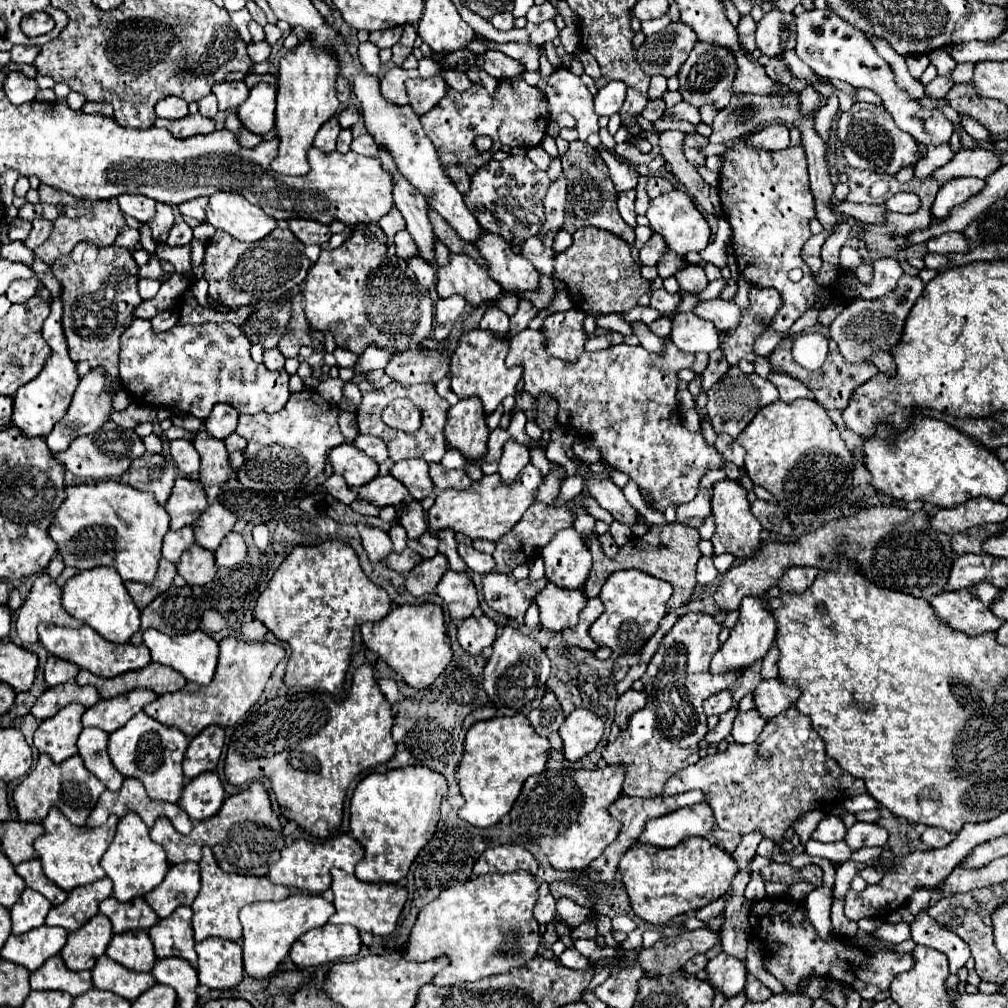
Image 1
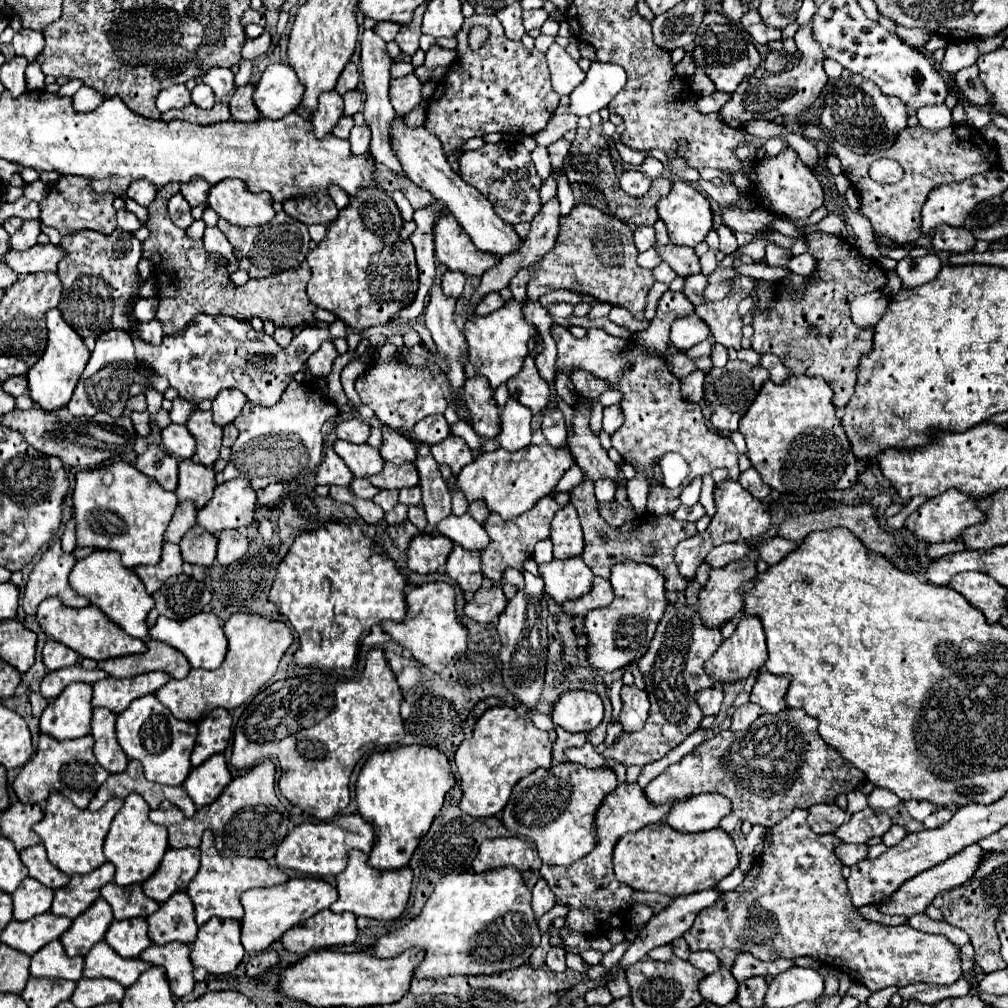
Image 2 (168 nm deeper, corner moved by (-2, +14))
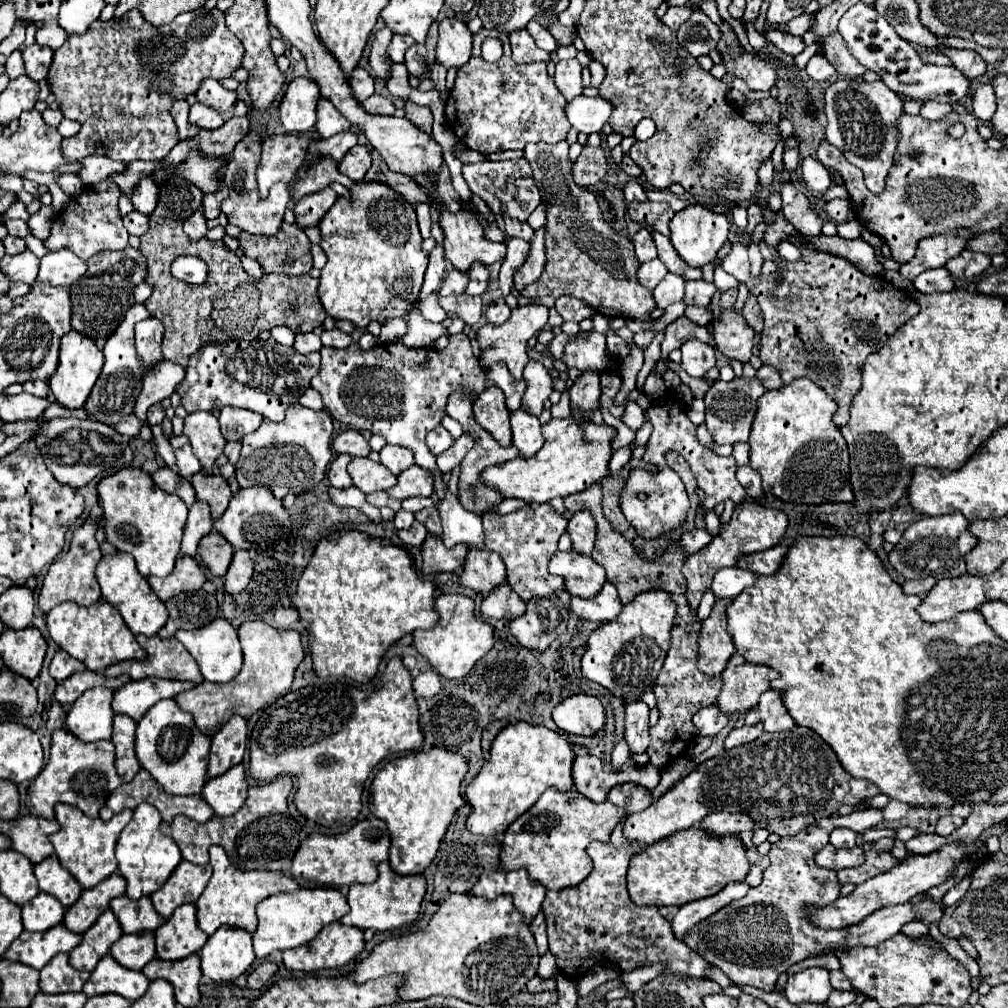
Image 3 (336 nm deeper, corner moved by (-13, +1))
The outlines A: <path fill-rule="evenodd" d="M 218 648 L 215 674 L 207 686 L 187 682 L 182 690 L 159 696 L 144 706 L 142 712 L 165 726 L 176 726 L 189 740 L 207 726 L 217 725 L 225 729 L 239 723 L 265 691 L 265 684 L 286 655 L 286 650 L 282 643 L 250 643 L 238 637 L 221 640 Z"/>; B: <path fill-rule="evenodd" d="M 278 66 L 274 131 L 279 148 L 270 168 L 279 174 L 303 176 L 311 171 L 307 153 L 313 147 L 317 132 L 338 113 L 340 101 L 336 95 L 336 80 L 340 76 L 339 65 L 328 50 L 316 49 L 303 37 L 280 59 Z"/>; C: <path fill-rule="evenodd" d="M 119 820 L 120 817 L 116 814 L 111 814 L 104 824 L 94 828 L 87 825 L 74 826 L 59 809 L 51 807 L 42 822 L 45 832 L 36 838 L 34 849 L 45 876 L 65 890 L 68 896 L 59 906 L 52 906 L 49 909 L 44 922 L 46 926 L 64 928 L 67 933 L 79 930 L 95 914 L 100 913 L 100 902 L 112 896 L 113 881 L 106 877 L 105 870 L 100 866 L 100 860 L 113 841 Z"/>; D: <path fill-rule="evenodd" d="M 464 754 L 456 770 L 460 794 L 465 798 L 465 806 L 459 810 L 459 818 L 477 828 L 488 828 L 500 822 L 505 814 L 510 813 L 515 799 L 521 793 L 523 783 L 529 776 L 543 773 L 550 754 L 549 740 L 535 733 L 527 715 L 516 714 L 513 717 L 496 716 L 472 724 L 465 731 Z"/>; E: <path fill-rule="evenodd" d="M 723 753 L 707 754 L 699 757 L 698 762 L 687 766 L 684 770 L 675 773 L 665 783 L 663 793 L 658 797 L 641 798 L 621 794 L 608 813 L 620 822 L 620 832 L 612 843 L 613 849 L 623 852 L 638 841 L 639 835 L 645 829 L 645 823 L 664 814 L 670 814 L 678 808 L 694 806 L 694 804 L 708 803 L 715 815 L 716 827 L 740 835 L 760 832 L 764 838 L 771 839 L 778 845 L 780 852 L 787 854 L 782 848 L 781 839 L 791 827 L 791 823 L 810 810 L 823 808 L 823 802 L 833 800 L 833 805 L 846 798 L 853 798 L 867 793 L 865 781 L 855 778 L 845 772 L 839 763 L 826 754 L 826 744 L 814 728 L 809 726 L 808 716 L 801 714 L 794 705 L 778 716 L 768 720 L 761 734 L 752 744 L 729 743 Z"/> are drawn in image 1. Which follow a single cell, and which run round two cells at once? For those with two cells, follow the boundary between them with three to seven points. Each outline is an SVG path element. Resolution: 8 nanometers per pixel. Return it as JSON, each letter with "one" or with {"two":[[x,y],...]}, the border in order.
{"A":"one","B":"one","C":{"two":[[105,877],[90,883],[77,885],[68,893]]},"D":"one","E":{"two":[[660,795],[669,796],[690,789],[699,789],[705,795],[707,802]]}}

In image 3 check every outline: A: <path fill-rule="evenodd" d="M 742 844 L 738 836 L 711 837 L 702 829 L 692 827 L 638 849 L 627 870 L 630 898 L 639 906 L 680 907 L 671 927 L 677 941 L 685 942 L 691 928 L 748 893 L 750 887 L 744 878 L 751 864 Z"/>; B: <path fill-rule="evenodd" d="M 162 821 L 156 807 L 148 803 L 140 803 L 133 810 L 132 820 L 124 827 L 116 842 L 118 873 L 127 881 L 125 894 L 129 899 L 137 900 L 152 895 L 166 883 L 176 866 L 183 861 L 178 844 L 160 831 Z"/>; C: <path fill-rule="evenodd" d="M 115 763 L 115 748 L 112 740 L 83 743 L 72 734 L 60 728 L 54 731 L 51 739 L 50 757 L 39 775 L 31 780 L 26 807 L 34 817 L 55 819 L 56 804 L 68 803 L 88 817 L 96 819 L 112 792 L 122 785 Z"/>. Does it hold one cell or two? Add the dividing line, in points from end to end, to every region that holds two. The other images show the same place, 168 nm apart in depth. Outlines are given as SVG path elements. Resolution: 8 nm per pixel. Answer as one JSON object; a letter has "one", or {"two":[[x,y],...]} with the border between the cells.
{"A":{"two":[[743,882],[734,881],[726,884],[715,894],[698,898],[679,906]]},"B":"one","C":"one"}

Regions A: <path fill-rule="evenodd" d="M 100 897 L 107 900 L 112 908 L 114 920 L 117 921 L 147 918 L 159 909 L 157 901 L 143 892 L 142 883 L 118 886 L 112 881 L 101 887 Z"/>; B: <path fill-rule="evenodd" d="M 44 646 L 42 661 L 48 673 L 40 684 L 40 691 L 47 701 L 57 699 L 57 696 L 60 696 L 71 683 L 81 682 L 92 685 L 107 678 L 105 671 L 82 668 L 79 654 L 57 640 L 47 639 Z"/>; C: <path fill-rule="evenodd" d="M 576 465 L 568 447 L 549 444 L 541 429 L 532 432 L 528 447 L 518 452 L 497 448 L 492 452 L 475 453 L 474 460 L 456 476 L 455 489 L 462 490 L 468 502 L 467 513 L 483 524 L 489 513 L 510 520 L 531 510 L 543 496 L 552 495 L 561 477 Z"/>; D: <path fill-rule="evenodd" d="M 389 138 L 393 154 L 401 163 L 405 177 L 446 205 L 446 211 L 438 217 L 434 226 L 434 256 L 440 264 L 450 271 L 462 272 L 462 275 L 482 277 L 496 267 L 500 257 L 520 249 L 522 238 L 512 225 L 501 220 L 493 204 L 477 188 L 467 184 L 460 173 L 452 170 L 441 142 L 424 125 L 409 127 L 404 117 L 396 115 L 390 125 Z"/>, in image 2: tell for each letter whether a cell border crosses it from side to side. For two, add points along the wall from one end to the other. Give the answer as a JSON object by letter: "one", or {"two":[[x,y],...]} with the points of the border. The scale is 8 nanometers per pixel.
{"A":"one","B":{"two":[[79,663],[63,667],[48,671]]},"C":{"two":[[469,503],[475,499],[482,499],[490,512]]},"D":{"two":[[446,211],[462,227],[479,250],[489,251],[499,257]]}}

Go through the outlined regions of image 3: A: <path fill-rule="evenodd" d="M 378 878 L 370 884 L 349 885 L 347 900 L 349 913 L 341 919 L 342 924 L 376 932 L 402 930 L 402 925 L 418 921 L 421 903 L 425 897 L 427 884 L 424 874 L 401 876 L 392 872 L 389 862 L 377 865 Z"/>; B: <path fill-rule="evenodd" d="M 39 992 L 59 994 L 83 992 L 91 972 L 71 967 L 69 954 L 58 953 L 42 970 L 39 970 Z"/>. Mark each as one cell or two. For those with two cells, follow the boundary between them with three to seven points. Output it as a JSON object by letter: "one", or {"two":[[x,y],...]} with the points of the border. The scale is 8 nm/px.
{"A":"one","B":"one"}

